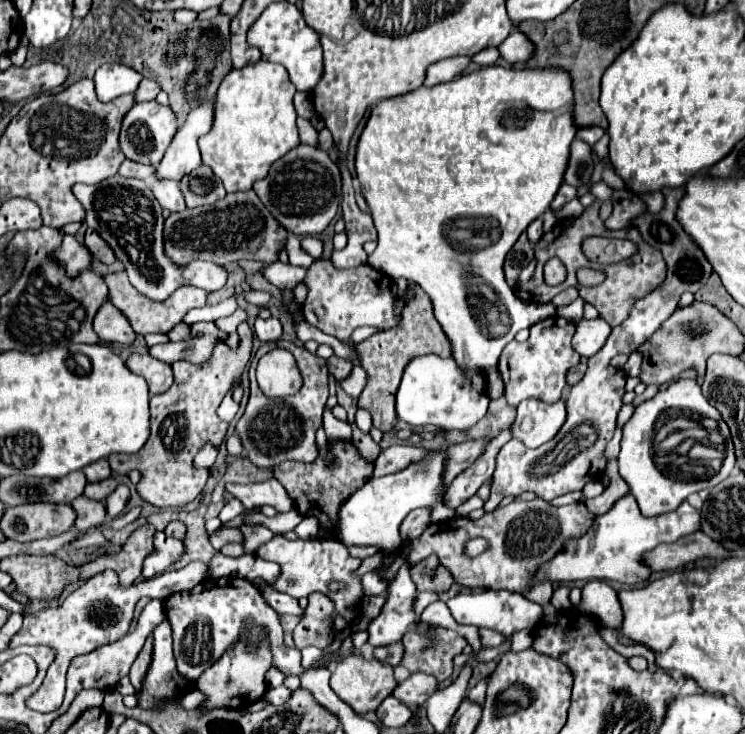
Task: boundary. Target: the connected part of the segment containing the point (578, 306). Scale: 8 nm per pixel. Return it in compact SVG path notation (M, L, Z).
M579 297L579 299L575 299L571 305L557 307L557 315L565 317L567 321L577 323L577 321L581 321L581 319L583 319L583 309L585 309L585 301Z

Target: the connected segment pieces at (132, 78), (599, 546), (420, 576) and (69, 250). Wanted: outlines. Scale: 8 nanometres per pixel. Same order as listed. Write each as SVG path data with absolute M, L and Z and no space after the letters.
M113 63L113 65L101 65L93 79L95 79L95 91L99 101L111 101L119 95L133 93L143 77L131 67Z
M627 493L621 499L617 499L607 513L597 515L593 527L583 537L567 539L563 543L563 549L535 571L529 585L533 587L535 583L543 583L543 581L569 583L569 581L581 581L581 579L583 581L593 581L593 579L619 581L627 585L647 581L653 571L643 563L645 553L653 551L661 543L675 543L677 539L699 531L699 525L701 525L699 515L701 515L699 509L695 509L689 501L683 501L683 505L679 505L677 511L645 517L637 507L635 497Z
M431 555L425 561L421 561L419 565L415 565L411 569L411 579L417 585L417 591L443 593L443 591L449 591L449 587L453 585L451 573L447 573L447 569L443 569L439 565L435 555Z
M73 235L63 237L63 245L61 245L61 249L57 249L55 255L59 261L65 263L71 277L77 275L81 269L89 267L89 263L91 263L91 255L89 255L87 247L77 243L77 239Z

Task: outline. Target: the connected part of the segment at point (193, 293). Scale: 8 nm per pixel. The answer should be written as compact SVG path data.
M127 273L107 275L105 277L105 283L109 287L109 299L111 299L111 303L121 313L125 313L125 317L129 319L133 331L135 333L141 333L141 335L145 335L145 333L167 333L171 327L175 327L179 321L183 321L183 317L185 317L185 313L189 309L203 307L205 305L205 299L207 299L207 293L203 289L188 285L177 289L169 299L157 303L157 301L151 301L151 299L143 297L137 289L133 289L131 283L127 281Z

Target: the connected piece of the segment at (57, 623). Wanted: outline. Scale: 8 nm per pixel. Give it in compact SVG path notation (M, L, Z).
M193 561L183 569L165 571L161 575L155 575L149 581L139 581L139 583L123 589L119 585L117 573L107 569L103 573L93 575L91 579L87 579L79 589L75 589L63 601L61 607L51 607L51 609L27 615L23 619L23 627L13 635L9 647L17 647L17 645L49 645L57 653L57 657L55 657L47 670L47 677L45 677L43 685L29 699L29 705L35 711L43 711L43 713L51 713L57 707L61 707L65 695L65 673L67 673L67 667L69 667L69 663L71 663L71 659L75 655L91 653L97 647L101 647L105 643L111 643L111 641L117 641L119 637L123 637L127 633L129 623L131 623L133 607L141 597L147 595L147 597L167 599L171 593L193 589L195 585L205 581L207 571L209 571L207 563Z

